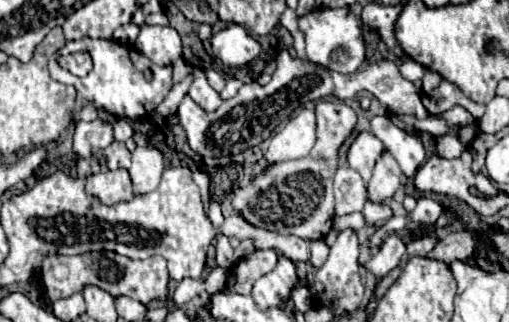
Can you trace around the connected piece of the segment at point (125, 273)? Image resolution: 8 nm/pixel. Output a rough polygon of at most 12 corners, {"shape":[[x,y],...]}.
{"shape":[[115,252],[47,255],[51,300],[93,284],[141,304],[167,298],[167,262]]}

